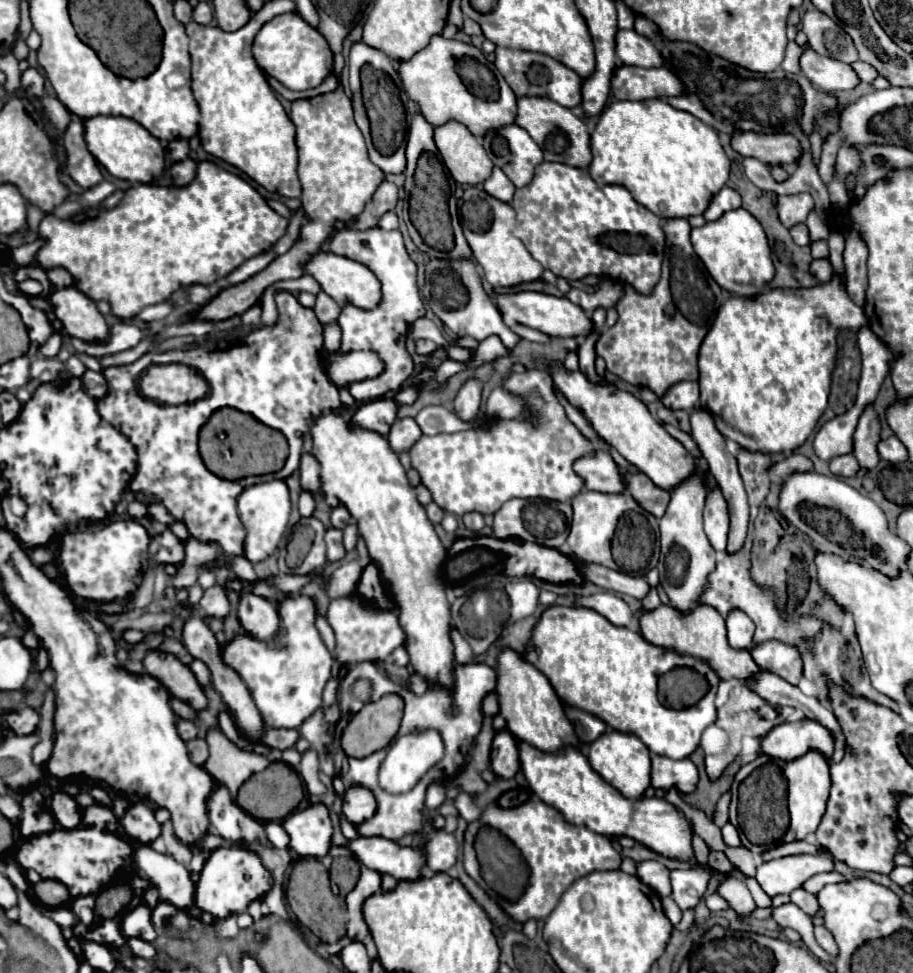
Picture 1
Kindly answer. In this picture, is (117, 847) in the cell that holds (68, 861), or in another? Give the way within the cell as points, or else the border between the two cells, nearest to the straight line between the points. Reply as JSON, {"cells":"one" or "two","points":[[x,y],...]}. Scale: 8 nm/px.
{"cells":"one","points":[[69,860]]}

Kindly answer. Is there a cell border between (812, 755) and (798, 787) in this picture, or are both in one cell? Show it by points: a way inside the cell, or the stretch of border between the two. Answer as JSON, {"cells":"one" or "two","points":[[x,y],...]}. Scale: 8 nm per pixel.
{"cells":"one","points":[[807,771]]}

